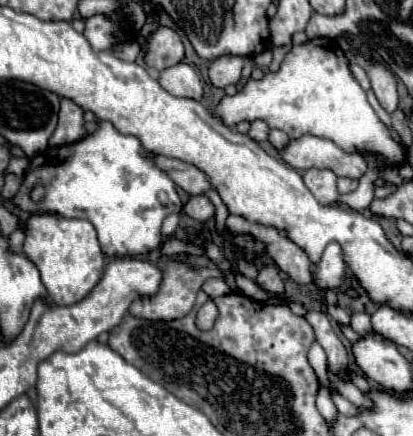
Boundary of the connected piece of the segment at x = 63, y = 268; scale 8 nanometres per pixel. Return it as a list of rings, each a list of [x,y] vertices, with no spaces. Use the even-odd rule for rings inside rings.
[[[40,213],[40,215],[32,215],[26,221],[24,235],[26,235],[26,239],[22,245],[22,253],[38,267],[46,293],[56,305],[74,305],[74,303],[82,301],[92,291],[92,287],[100,281],[100,277],[104,273],[104,255],[100,251],[96,231],[88,221],[66,219],[66,217],[52,215],[52,213]]]

